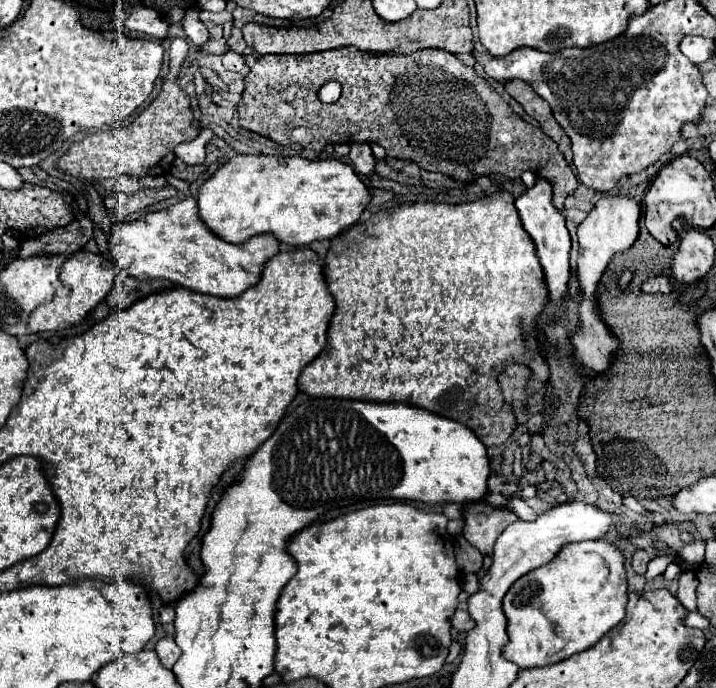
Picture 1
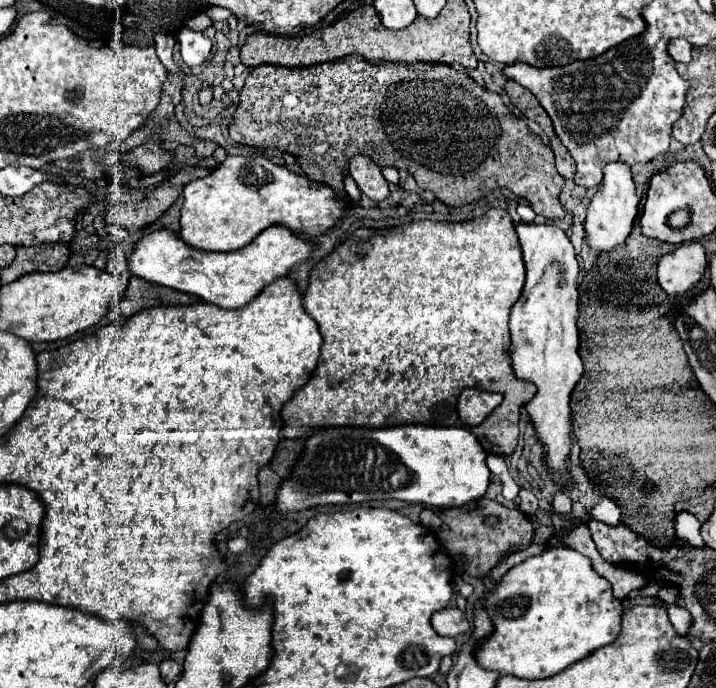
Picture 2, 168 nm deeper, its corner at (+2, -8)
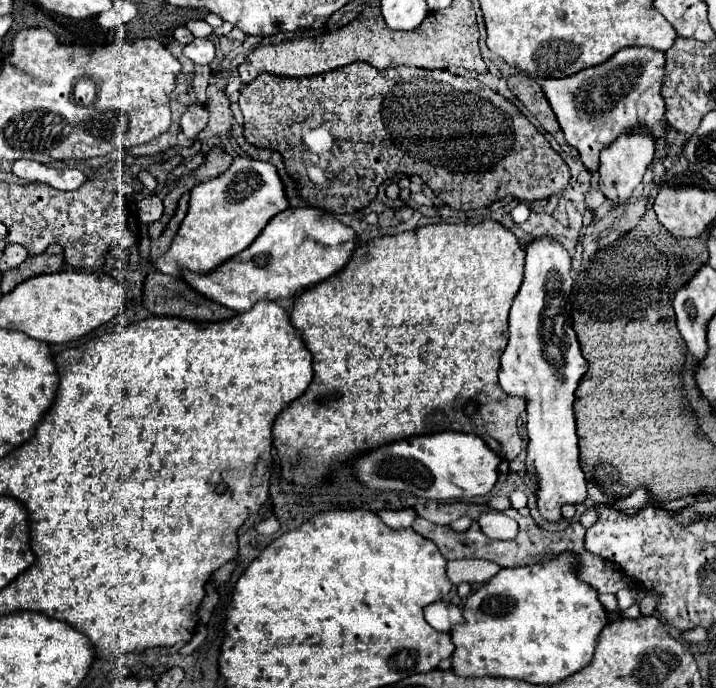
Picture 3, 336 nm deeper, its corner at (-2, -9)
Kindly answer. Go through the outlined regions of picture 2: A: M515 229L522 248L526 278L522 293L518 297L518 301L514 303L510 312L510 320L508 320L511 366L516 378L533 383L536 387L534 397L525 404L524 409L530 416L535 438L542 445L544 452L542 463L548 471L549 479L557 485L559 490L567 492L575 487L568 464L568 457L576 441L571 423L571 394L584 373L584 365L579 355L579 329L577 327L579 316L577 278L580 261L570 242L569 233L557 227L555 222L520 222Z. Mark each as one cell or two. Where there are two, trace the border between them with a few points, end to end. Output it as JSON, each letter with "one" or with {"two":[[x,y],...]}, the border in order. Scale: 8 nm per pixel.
{"A":"one"}

